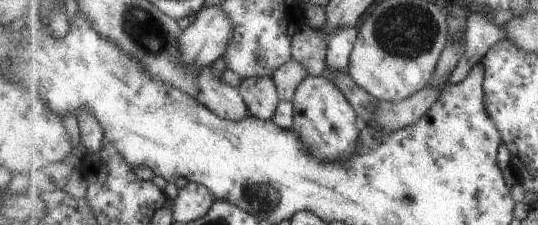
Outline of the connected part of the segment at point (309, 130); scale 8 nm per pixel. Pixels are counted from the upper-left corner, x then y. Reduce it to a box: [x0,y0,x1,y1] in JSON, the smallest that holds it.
[294,75,362,161]

